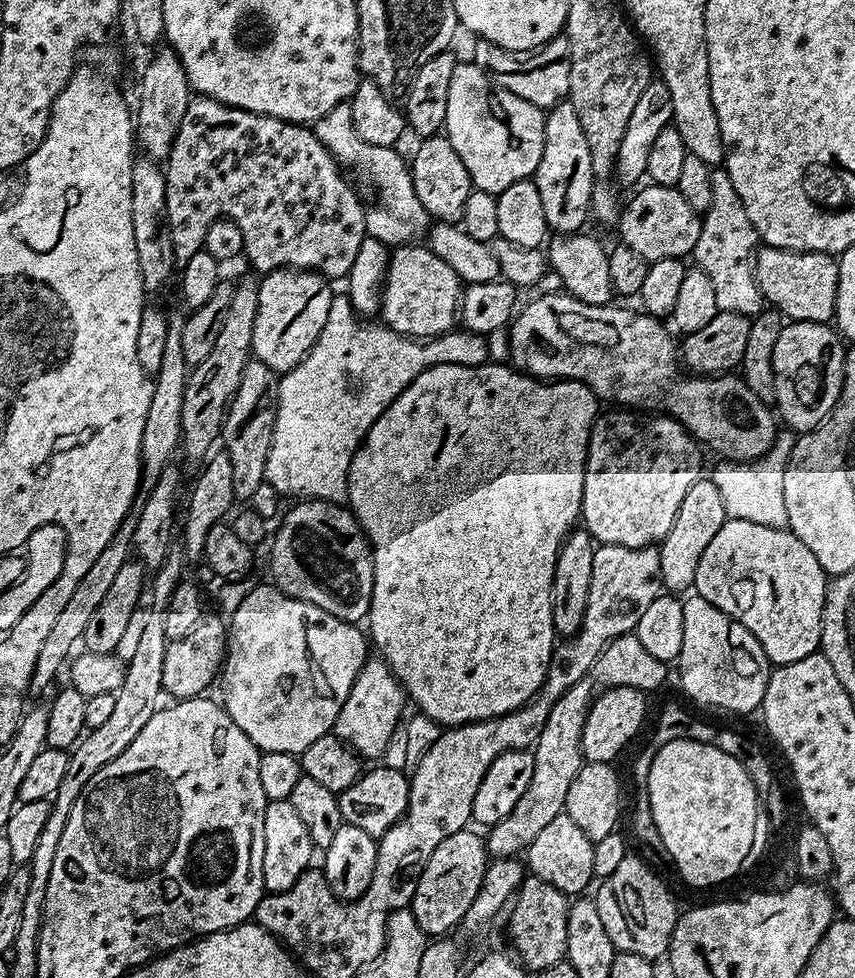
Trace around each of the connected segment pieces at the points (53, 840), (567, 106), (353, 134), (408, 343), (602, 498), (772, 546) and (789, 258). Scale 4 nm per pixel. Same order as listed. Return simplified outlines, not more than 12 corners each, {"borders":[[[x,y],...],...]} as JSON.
{"borders":[[[179,551],[155,569],[152,613],[114,710],[71,749],[34,846],[26,914],[44,920],[50,866],[78,794],[158,711]],[[570,102],[544,118],[534,183],[553,233],[592,203],[590,146]],[[351,103],[312,129],[337,163],[380,185],[364,214],[369,239],[415,243],[432,218],[395,147],[370,146]],[[344,294],[276,389],[264,478],[348,504],[364,435],[483,335],[359,324]],[[667,414],[597,415],[580,515],[597,545],[651,548],[701,479]],[[727,519],[694,592],[769,661],[820,648],[829,583],[787,527]],[[757,247],[761,297],[789,321],[828,324],[825,258]]]}

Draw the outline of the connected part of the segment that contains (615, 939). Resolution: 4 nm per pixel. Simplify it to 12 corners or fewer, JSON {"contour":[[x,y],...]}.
{"contour":[[629,854],[594,893],[622,952],[667,953],[676,900]]}

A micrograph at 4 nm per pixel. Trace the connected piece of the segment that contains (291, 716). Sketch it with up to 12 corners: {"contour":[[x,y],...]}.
{"contour":[[253,587],[223,707],[261,753],[329,735],[369,659],[356,624]]}

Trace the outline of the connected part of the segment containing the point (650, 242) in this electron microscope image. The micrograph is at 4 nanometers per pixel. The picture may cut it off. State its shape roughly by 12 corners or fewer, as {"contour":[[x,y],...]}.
{"contour":[[673,186],[623,205],[619,239],[646,261],[695,250],[701,217]]}

